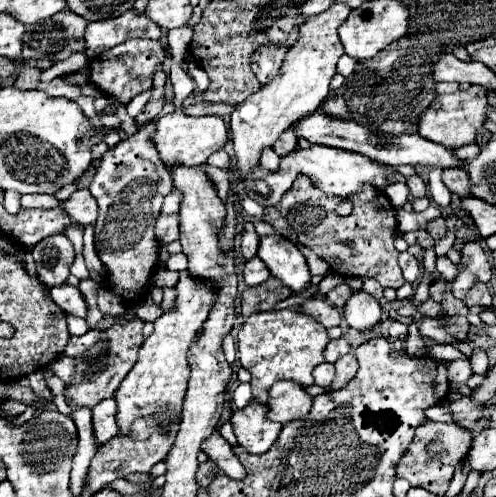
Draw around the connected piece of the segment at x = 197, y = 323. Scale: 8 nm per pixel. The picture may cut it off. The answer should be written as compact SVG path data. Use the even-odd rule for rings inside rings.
M180 272L176 292L178 292L176 308L170 312L164 312L154 322L154 334L144 340L138 352L138 362L114 392L114 398L118 402L116 422L120 428L120 434L124 436L130 432L130 426L136 418L150 418L154 414L168 412L170 420L178 420L180 416L178 412L182 412L186 380L190 376L186 354L190 344L194 342L194 336L198 334L198 328L202 328L202 324L206 322L206 316L214 302L214 292L212 288L208 288L206 282L192 280L188 272Z

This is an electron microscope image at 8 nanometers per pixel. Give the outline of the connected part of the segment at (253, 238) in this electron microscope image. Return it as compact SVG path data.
M246 222L246 224L244 224L244 234L242 234L242 246L240 246L242 256L244 256L246 260L250 260L250 258L256 256L258 242L260 242L260 236L256 234L254 226L252 226L250 222Z

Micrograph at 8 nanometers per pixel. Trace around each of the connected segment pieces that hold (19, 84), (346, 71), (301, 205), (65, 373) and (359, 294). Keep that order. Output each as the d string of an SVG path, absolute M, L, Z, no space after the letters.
M22 68L14 86L20 90L34 90L40 84L40 70L38 68Z
M344 54L344 56L338 60L338 74L350 76L350 74L354 72L354 66L356 66L356 58L350 58L348 54Z
M298 176L276 206L264 208L262 220L268 222L276 234L314 250L330 264L330 270L340 276L370 276L384 288L400 288L404 280L398 268L398 250L394 248L394 232L398 226L396 210L386 194L364 184L354 194L354 212L346 218L336 214L338 202L340 198L326 196L322 190L316 190L306 176Z
M60 356L58 360L54 360L50 366L48 366L56 376L62 376L62 380L70 380L70 376L74 374L74 358L68 358L68 356Z
M354 290L350 298L344 304L344 318L350 324L350 328L366 330L380 322L382 308L374 296L370 296L364 290Z

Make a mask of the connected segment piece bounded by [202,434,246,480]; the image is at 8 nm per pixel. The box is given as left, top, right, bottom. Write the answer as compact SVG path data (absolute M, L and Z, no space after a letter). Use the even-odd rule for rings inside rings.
M212 434L208 440L204 440L202 452L206 452L208 458L212 462L216 462L218 468L224 470L230 478L234 478L234 480L246 478L246 470L242 468L238 458L232 454L232 446L220 434Z

